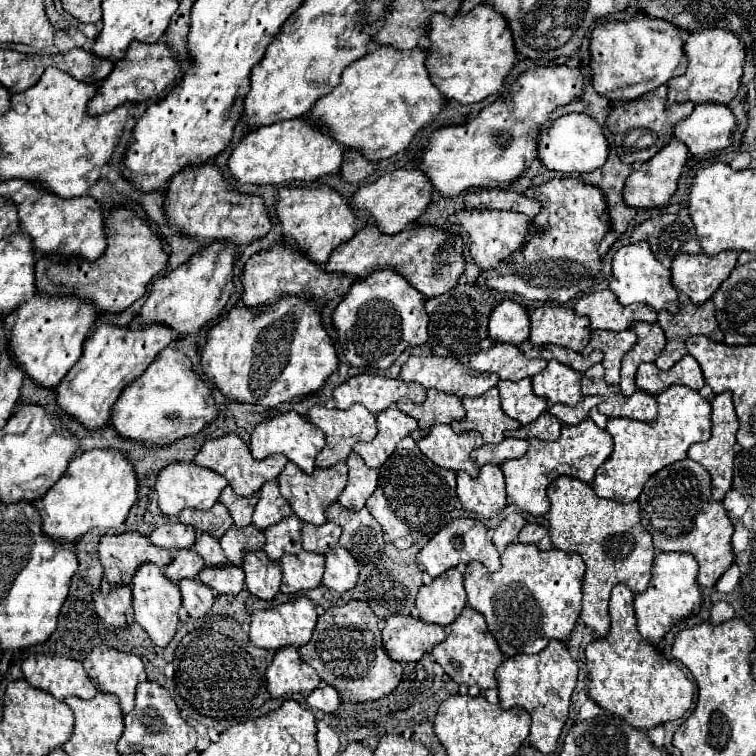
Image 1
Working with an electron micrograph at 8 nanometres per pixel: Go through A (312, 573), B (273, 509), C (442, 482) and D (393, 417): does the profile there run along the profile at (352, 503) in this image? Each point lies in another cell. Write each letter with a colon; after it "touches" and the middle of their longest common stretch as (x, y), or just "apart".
A: apart
B: apart
C: touches (374, 490)
D: touches (363, 461)

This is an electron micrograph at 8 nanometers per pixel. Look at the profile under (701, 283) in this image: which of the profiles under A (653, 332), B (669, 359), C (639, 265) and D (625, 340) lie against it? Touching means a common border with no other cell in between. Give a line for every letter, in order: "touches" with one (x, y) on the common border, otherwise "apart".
A: apart
B: touches (691, 301)
C: touches (671, 281)
D: apart

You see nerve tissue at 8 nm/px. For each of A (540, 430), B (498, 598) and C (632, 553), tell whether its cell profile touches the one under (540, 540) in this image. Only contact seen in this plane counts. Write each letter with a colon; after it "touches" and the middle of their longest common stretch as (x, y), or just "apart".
A: apart
B: touches (535, 546)
C: touches (549, 536)

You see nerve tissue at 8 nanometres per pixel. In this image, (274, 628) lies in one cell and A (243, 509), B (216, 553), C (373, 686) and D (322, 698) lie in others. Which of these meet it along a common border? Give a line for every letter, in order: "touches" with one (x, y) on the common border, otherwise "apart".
A: apart
B: apart
C: touches (311, 635)
D: apart

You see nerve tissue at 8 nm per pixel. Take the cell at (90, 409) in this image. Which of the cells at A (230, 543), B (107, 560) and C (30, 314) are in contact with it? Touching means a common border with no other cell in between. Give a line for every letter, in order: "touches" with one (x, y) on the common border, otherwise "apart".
A: apart
B: apart
C: touches (77, 360)

